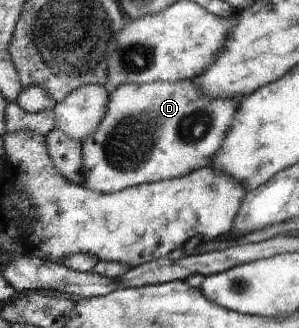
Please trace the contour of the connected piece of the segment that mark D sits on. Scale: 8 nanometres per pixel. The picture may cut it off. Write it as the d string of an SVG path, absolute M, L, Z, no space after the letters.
M192 80L119 84L110 91L107 111L99 127L82 141L83 187L115 193L141 184L185 177L195 170L211 166L232 126L241 99L210 96Z

